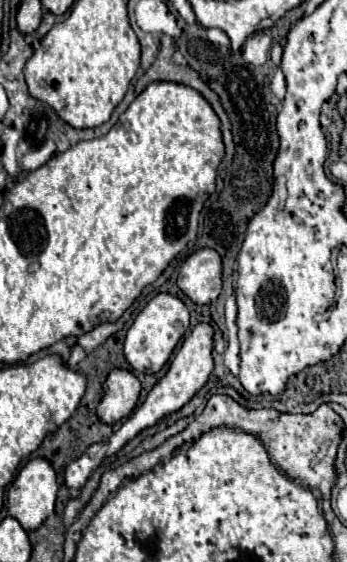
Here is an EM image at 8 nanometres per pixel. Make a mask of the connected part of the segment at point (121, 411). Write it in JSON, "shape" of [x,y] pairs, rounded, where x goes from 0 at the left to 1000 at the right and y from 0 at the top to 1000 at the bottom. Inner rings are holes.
{"shape":[[[329,657],[305,674],[305,696],[282,717],[288,749],[323,756],[380,735],[403,703],[398,674],[357,657]]]}

